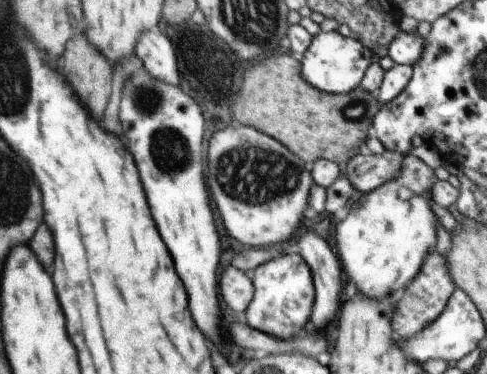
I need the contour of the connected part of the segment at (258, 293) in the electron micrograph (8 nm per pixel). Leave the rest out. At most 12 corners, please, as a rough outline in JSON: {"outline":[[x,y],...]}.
{"outline":[[280,255],[251,272],[243,320],[292,339],[316,299],[309,265]]}

